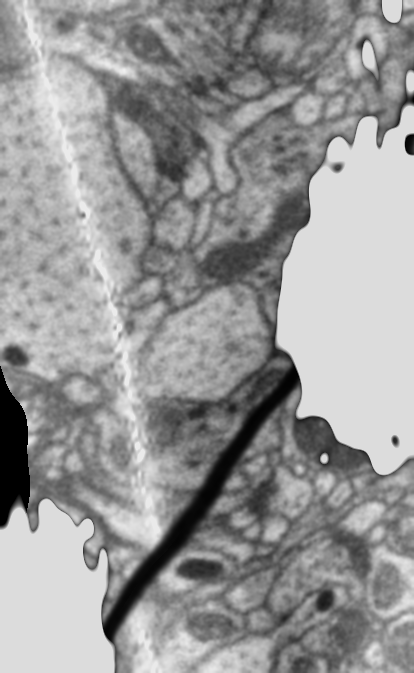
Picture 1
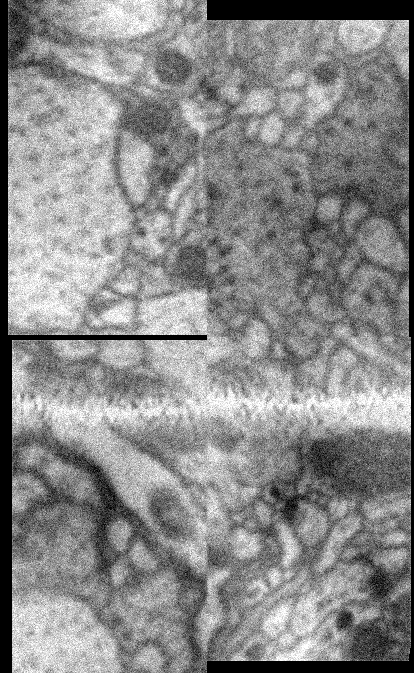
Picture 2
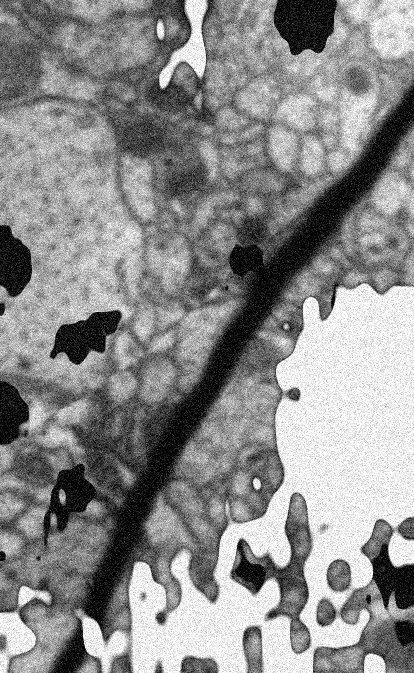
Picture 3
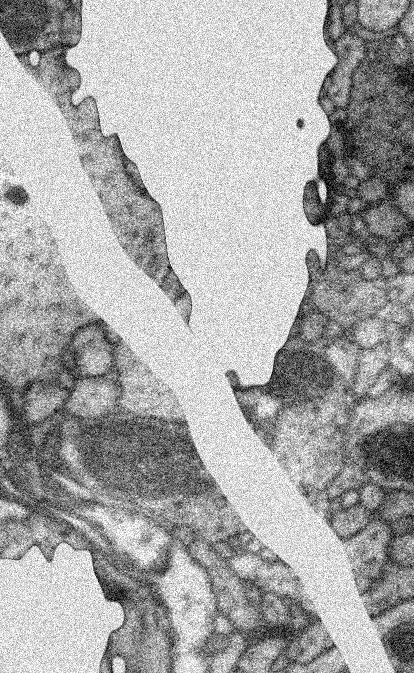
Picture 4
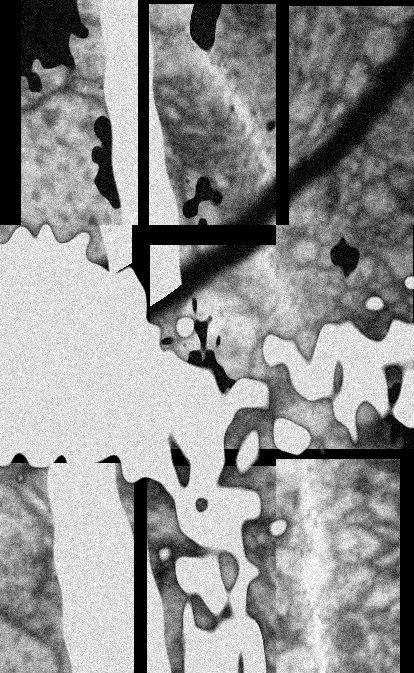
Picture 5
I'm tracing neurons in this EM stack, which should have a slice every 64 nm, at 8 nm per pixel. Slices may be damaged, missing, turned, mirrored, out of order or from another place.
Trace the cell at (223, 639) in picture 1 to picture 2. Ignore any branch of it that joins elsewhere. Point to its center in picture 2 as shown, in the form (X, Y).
(257, 652)

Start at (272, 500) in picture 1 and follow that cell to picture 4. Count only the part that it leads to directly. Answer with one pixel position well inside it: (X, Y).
(345, 524)

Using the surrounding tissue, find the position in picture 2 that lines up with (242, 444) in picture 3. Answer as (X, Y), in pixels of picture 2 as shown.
(265, 483)

